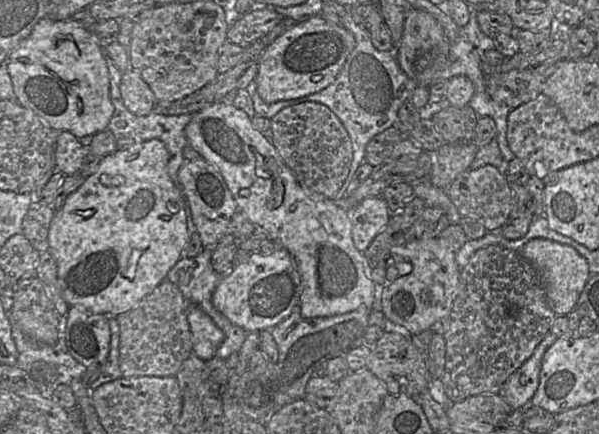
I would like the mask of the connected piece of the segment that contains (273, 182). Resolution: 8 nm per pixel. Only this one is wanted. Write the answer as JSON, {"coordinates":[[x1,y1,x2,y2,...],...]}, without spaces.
{"coordinates":[[216,102,192,114,185,127,185,135,188,144,218,169,238,210,256,227,264,230,268,239,277,242,294,258,303,286,299,302,303,318,340,315,360,305,365,305,371,311,374,300,380,299,379,285,369,275,364,254,354,245,348,211,323,194,303,188,274,145,254,128,251,118,243,110,233,104]]}

